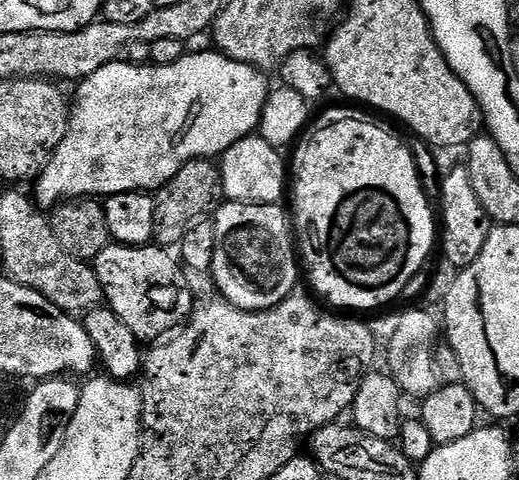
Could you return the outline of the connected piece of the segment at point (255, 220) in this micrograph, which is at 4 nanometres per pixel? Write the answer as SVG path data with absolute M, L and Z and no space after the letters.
M225 202L222 203L221 207L217 209L215 215L212 217L211 223L213 226L213 229L215 230L215 258L213 259L213 267L211 269L211 277L213 276L213 280L215 283L217 283L217 288L219 291L220 299L226 300L228 304L231 306L235 306L239 310L243 310L244 312L262 312L263 310L267 310L268 308L273 308L275 305L277 305L279 302L283 302L288 296L294 295L295 289L293 288L297 284L297 260L299 264L299 248L298 245L295 243L295 232L294 229L291 227L291 220L290 217L287 215L285 217L284 207L282 207L281 204L234 204L232 202Z

